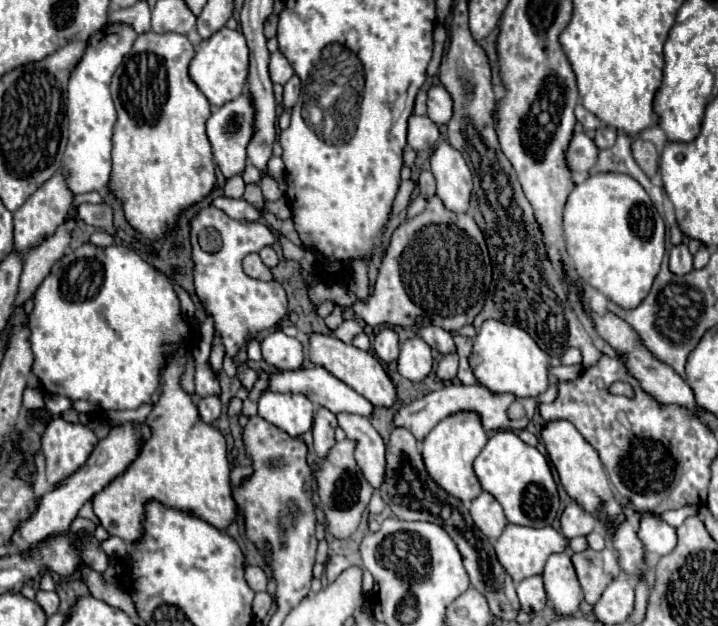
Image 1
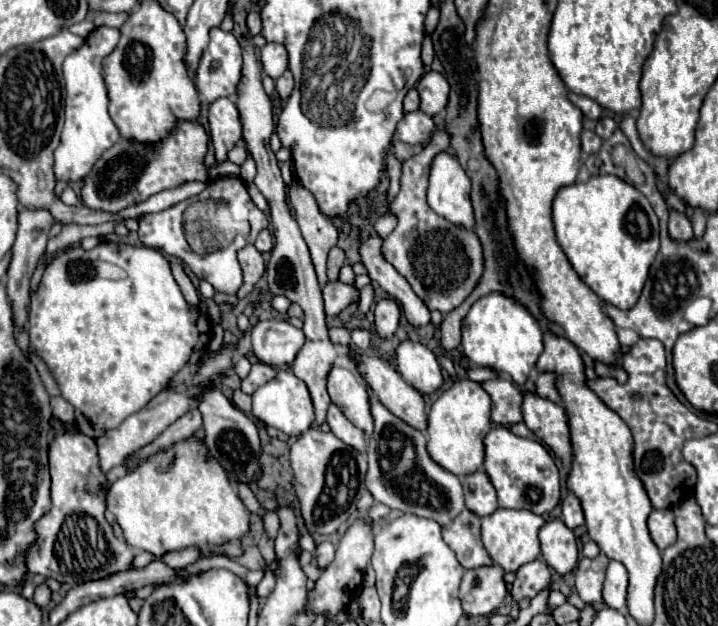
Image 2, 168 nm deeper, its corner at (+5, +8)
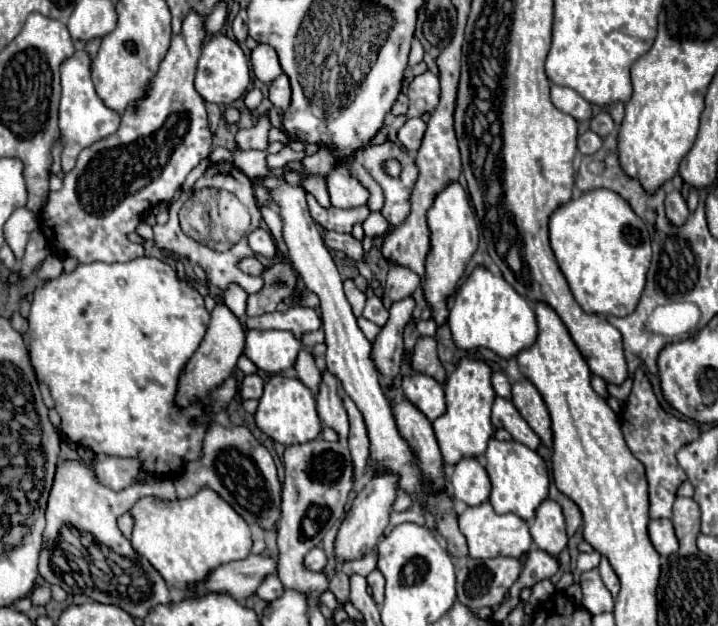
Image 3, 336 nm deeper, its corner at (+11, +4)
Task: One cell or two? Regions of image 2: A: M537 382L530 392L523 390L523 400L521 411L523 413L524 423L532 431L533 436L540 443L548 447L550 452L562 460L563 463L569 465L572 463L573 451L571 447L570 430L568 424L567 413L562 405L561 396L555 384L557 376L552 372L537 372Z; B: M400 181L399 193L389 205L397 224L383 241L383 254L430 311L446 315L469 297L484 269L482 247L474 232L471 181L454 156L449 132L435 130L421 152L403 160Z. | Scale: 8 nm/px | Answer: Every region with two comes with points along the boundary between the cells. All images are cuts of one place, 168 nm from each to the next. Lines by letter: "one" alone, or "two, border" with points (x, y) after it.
A: two, border (532, 389), (539, 395), (561, 405)
B: two, border (453, 153), (441, 151), (432, 160), (425, 194), (426, 202), (444, 219), (473, 231)

